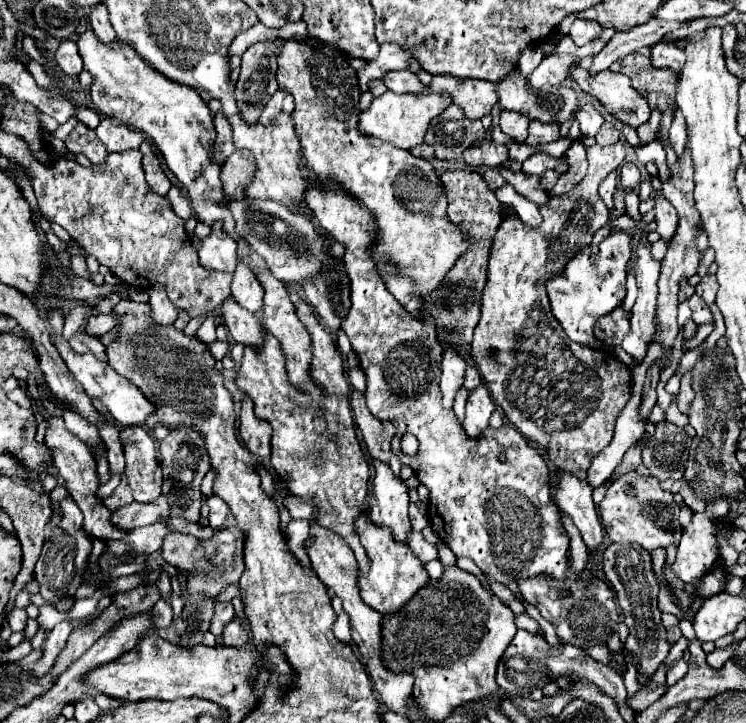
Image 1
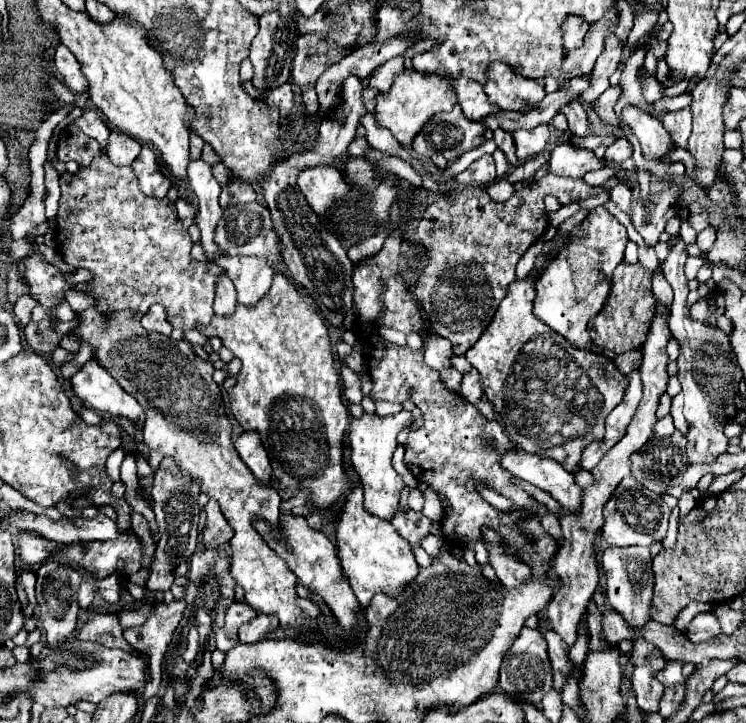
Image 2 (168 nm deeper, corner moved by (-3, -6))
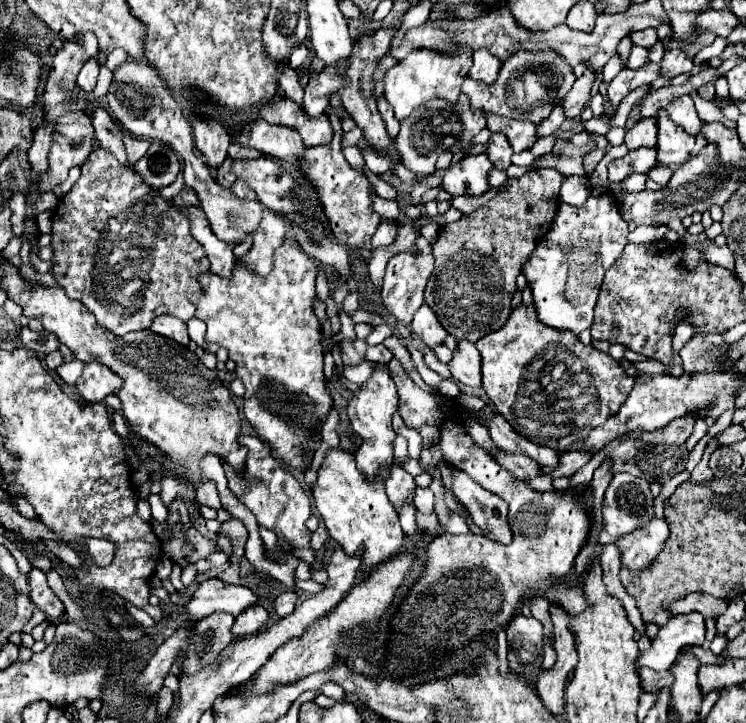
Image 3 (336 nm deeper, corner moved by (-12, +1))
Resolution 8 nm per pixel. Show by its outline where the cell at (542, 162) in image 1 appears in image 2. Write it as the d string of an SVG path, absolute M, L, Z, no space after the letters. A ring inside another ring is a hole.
M561 144L551 150L551 158L547 162L549 172L561 178L583 178L587 172L603 168L603 162L595 158L591 150L573 148L571 144Z

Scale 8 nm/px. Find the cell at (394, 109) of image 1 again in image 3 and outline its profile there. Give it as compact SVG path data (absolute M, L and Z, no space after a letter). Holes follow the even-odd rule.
M456 45L454 55L452 53L442 53L438 49L420 49L412 51L408 57L398 61L388 75L384 75L384 95L388 103L394 107L394 115L398 121L404 121L414 109L424 105L426 101L434 97L442 97L450 103L456 103L460 95L462 81L466 79L468 69L472 67L472 53L468 47Z

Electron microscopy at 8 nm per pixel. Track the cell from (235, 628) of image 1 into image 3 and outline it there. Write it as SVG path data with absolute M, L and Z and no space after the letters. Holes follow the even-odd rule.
M286 591L286 593L280 593L276 599L274 599L274 609L280 617L286 617L294 611L296 603L298 603L300 595L296 591Z

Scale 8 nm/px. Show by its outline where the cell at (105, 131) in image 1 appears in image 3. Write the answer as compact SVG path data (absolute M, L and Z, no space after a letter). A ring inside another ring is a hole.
M124 135L124 145L126 145L126 153L128 153L128 161L134 165L138 159L142 159L150 147L150 143L146 139L136 139L134 135Z

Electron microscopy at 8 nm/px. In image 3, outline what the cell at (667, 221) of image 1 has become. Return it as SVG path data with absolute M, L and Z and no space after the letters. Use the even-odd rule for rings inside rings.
M694 335L680 351L682 367L686 373L716 371L718 361L724 357L728 345L720 335Z

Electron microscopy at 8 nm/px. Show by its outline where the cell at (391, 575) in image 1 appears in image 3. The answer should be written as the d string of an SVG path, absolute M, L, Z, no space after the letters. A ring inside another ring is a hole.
M328 449L326 457L316 471L318 479L312 483L312 497L316 511L322 517L328 535L344 547L348 555L364 549L362 563L374 567L394 557L404 547L404 531L398 523L398 513L384 493L384 483L368 483L364 473L358 471L354 455L342 449Z

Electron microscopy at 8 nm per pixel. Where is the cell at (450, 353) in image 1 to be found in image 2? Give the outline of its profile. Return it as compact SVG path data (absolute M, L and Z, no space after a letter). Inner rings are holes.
M431 334L429 340L425 342L427 366L431 366L435 370L445 370L445 368L451 368L451 358L453 358L451 342L447 342L447 338L443 338L443 336Z

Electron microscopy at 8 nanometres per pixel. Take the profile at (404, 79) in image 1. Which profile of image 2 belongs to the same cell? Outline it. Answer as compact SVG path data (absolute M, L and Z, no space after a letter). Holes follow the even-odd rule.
M401 56L391 58L389 62L385 62L383 66L379 66L379 68L371 74L369 86L377 88L379 92L385 94L387 90L391 90L393 82L395 82L395 76L399 76L403 70L405 70L405 68L403 68L403 58L401 58Z

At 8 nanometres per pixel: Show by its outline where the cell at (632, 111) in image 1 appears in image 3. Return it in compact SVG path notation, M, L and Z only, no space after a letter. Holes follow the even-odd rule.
M662 109L658 113L658 161L662 165L682 165L690 159L694 147L692 135L668 119Z

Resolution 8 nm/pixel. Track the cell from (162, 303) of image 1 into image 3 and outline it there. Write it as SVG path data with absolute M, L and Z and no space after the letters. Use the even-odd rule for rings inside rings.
M160 315L152 321L150 325L150 331L166 337L166 339L172 339L184 347L190 345L190 339L188 339L188 331L186 331L186 323L180 323L180 319L176 317L170 317L170 315Z

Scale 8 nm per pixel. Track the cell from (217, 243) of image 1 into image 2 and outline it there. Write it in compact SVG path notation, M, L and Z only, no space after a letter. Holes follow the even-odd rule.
M203 160L191 162L187 174L189 174L191 190L195 192L197 204L199 204L197 226L201 230L201 244L203 244L207 258L211 262L215 262L215 258L223 256L223 250L219 250L219 246L215 246L215 240L213 240L215 238L215 226L217 226L219 216L223 212L223 208L219 204L221 184L213 178L211 166L205 164Z

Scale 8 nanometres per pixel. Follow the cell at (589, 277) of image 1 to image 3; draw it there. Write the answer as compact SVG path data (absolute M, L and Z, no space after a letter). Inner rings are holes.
M608 193L598 197L590 195L586 203L580 207L560 201L556 219L552 221L548 235L536 245L536 249L528 257L528 263L524 263L522 267L528 287L532 283L530 291L534 307L538 319L544 325L554 329L568 329L574 331L576 335L582 333L584 329L590 329L602 277L606 269L622 255L626 235L628 223L622 219L616 201ZM572 251L578 251L582 255L588 255L588 259L592 259L592 283L588 283L588 287L568 287L568 255L572 255Z

